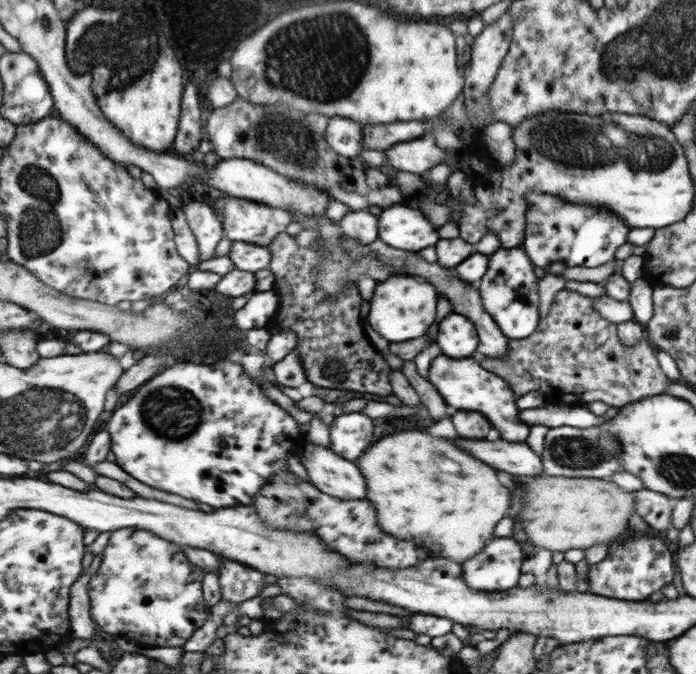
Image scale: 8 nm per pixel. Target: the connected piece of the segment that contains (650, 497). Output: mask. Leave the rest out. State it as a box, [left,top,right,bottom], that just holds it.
[634,489,674,531]

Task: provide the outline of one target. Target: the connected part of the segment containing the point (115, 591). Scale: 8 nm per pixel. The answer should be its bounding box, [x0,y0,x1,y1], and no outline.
[89,529,212,648]

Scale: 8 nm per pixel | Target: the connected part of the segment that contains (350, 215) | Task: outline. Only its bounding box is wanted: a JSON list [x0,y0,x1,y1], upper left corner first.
[338,210,378,245]

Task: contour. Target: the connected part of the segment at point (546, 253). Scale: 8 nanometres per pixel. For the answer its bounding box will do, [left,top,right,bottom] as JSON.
[522,191,630,276]

